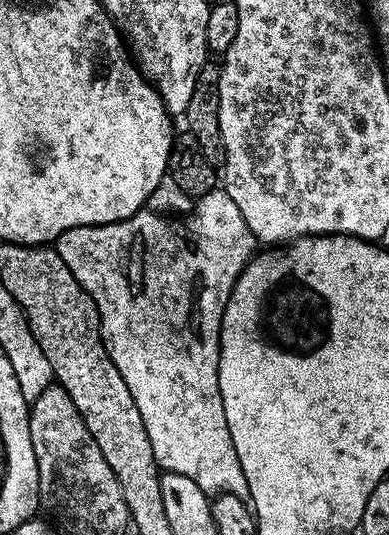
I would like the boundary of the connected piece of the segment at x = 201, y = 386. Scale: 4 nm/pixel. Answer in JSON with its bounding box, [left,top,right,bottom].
[53,188,257,500]

